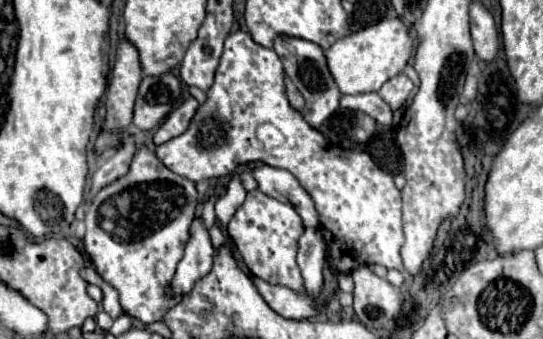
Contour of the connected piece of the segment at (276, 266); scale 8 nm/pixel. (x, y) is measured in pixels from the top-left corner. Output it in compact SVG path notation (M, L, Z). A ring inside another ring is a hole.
M261 190L247 192L245 202L237 208L231 218L231 238L243 256L243 262L253 276L269 282L289 286L293 290L303 290L303 278L297 266L297 240L303 234L303 222L291 204L283 204Z

